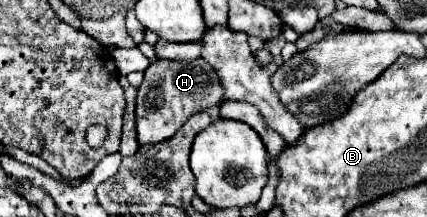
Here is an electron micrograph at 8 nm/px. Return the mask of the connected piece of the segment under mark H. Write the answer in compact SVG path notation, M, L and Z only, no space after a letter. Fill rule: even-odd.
M202 58L192 62L158 60L150 64L144 72L144 82L136 96L136 140L140 146L156 144L172 138L178 128L196 112L206 110L222 100L222 86L208 62Z

